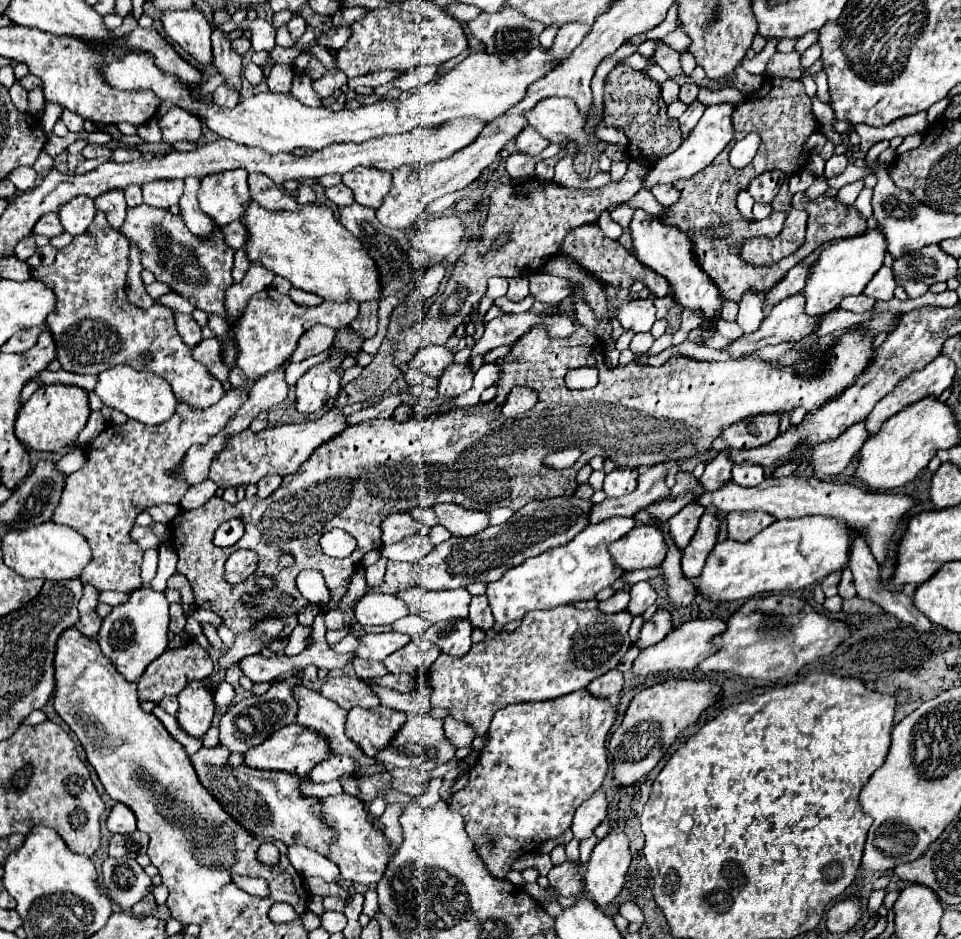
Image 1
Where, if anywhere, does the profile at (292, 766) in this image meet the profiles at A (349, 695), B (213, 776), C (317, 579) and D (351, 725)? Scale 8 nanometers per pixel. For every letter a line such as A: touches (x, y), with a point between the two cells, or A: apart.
A: apart
B: touches (273, 770)
C: apart
D: apart

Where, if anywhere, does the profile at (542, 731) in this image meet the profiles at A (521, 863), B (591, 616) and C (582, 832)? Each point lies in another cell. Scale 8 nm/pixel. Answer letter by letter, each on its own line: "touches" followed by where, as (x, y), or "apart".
A: touches (514, 861)
B: touches (531, 701)
C: touches (580, 804)

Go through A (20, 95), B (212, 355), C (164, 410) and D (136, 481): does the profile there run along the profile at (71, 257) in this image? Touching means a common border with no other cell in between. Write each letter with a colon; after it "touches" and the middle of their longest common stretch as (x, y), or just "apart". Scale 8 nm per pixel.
A: apart
B: touches (206, 367)
C: touches (144, 370)
D: touches (202, 408)

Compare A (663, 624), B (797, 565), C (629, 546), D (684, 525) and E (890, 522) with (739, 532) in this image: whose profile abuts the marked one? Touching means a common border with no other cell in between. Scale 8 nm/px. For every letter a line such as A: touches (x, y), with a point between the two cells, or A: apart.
A: apart
B: touches (753, 537)
C: apart
D: apart
E: touches (753, 510)

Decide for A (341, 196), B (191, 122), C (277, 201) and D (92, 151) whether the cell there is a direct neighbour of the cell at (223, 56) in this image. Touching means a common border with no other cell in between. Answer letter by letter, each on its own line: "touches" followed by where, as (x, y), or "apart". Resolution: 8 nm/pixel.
A: apart
B: apart
C: apart
D: apart

